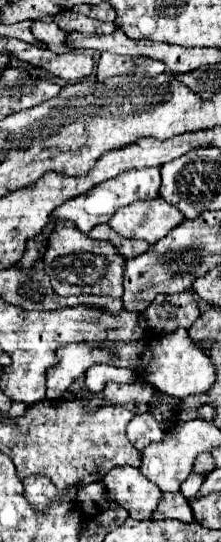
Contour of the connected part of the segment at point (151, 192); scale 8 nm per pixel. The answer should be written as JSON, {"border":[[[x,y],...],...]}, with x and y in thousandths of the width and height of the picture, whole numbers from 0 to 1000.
{"border":[[[679,308],[679,312],[643,312],[643,315],[561,315],[561,319],[543,319],[534,327],[489,330],[489,334],[434,341],[434,345],[407,349],[398,356],[353,360],[353,363],[299,371],[290,378],[253,382],[244,393],[235,393],[235,400],[226,400],[226,411],[217,411],[217,415],[190,423],[190,430],[172,434],[172,445],[208,448],[217,437],[244,430],[262,408],[326,408],[380,434],[398,434],[434,415],[489,411],[498,400],[507,400],[543,382],[570,382],[570,378],[588,378],[588,375],[606,375],[606,371],[633,371],[633,367],[715,363],[715,349],[724,349],[724,308]]]}

